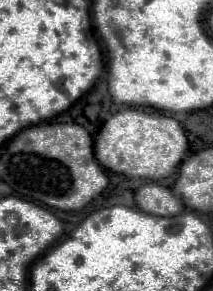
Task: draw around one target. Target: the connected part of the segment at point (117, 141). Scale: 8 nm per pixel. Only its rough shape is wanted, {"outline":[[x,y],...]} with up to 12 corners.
{"outline":[[125,108],[97,134],[95,158],[131,178],[171,176],[181,124]]}

